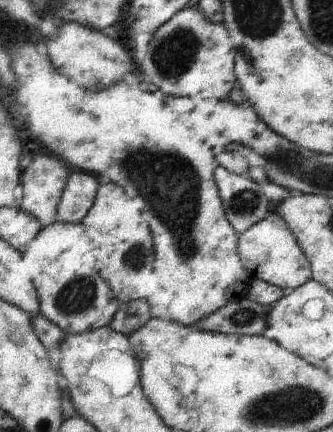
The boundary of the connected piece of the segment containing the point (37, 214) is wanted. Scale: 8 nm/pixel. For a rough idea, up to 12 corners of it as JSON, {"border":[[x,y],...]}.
{"border":[[47,152],[22,169],[20,206],[40,227],[52,217],[69,170]]}

